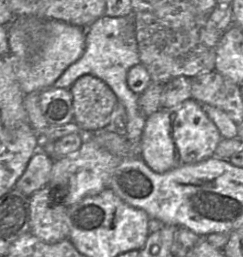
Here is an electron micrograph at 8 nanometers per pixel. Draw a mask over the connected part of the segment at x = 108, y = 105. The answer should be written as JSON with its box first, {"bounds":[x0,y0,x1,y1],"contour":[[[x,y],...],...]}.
{"bounds":[69,74,117,134],"contour":[[[85,74],[69,88],[72,95],[73,121],[83,134],[107,130],[117,98],[99,78]]]}

